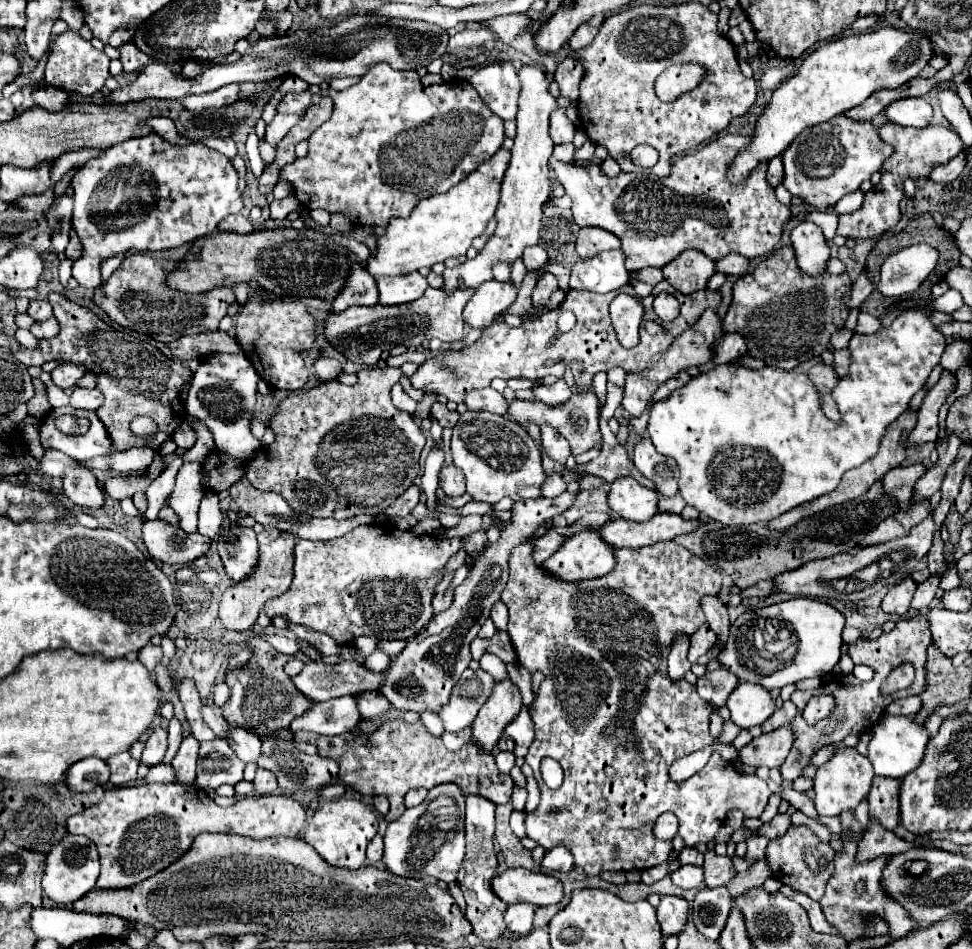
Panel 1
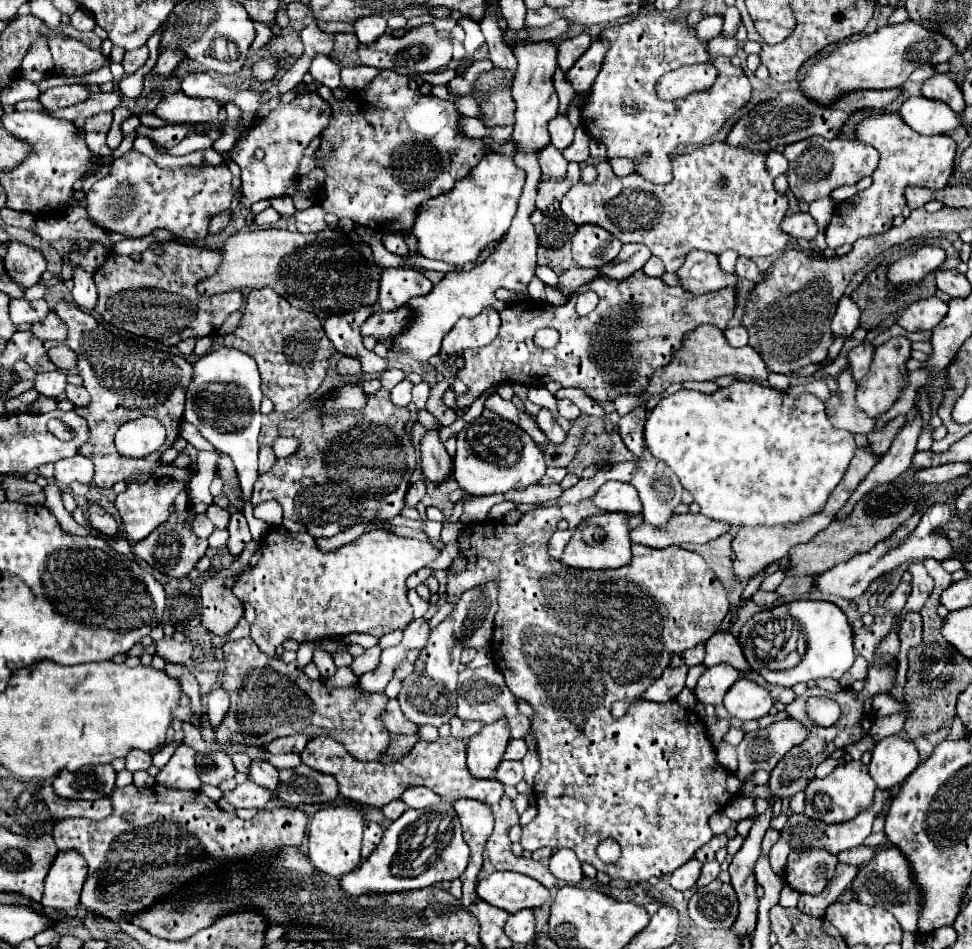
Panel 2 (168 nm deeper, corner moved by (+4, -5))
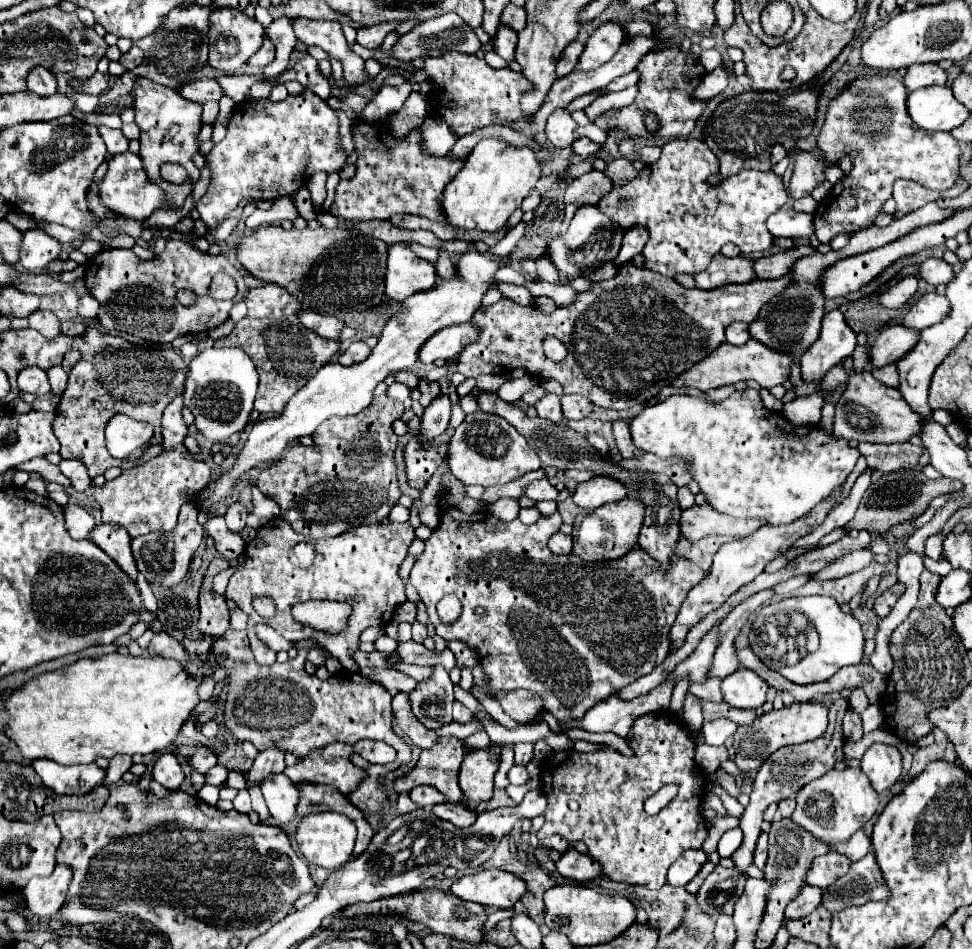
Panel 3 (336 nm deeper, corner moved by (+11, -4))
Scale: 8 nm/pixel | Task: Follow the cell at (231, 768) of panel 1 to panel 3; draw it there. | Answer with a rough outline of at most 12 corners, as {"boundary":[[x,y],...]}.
{"boundary":[[221,764],[213,766],[205,776],[207,784],[223,784],[229,770]]}

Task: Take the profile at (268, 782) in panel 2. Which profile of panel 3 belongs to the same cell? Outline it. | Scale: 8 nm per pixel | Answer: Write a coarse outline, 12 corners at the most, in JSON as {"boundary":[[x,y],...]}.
{"boundary":[[283,772],[263,778],[261,792],[271,816],[295,818],[297,788]]}

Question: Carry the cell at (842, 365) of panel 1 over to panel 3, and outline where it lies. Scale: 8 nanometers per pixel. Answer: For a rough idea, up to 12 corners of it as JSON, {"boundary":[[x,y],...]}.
{"boundary":[[901,324],[879,332],[869,348],[873,368],[897,362],[917,332]]}

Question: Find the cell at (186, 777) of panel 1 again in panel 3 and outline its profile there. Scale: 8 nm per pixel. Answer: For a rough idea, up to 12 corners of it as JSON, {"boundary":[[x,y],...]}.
{"boundary":[[171,752],[159,756],[153,780],[179,790],[185,772]]}

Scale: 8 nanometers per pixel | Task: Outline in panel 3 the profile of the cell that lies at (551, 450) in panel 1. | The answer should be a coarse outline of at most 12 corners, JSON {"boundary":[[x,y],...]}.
{"boundary":[[557,394],[535,404],[537,416],[555,424],[563,422]]}

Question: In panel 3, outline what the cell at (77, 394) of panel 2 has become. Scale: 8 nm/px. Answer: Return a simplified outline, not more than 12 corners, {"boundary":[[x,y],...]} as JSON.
{"boundary":[[61,366],[51,368],[51,392],[61,396],[67,388],[67,374]]}

